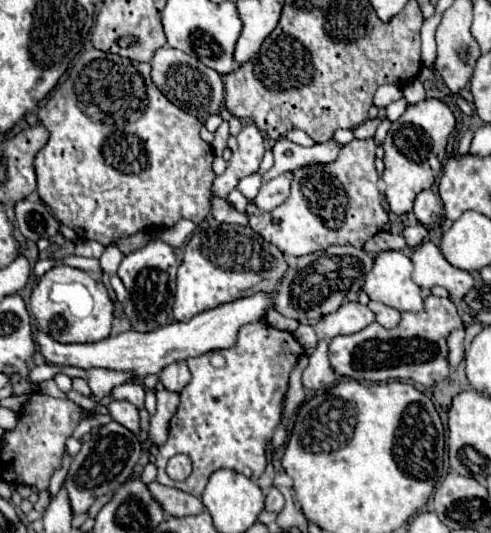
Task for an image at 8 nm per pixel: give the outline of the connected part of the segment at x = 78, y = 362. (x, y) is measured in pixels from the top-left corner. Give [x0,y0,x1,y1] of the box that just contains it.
[36,293,272,381]

